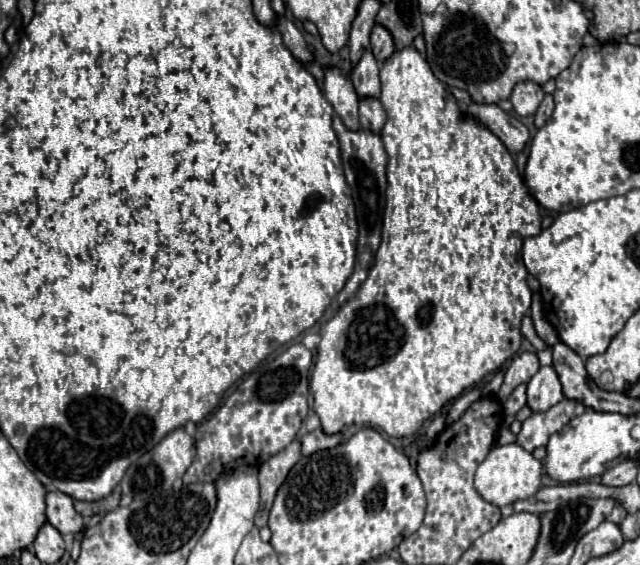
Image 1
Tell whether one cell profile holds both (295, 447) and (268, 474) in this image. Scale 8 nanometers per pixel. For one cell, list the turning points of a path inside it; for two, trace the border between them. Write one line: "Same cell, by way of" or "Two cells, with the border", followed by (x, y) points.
Same cell, by way of (276, 464), (272, 474)

